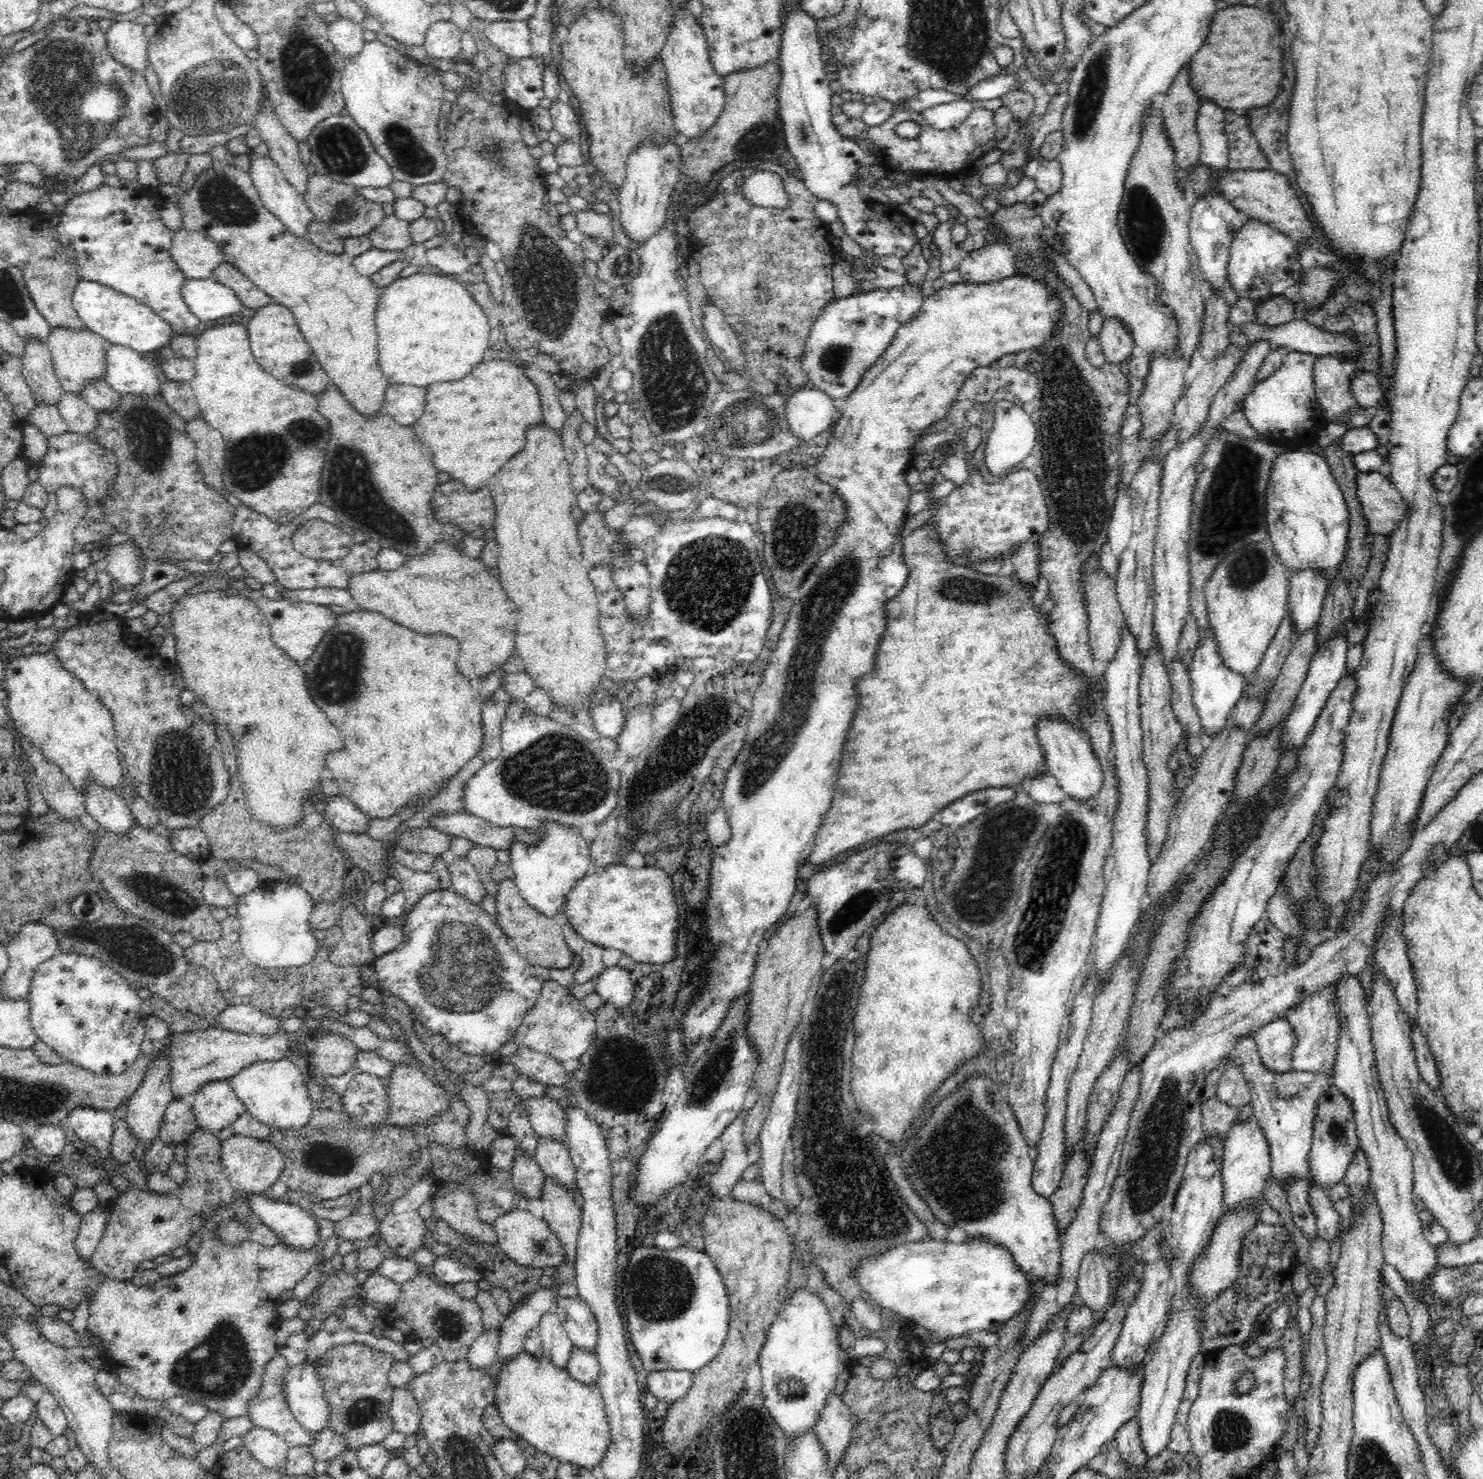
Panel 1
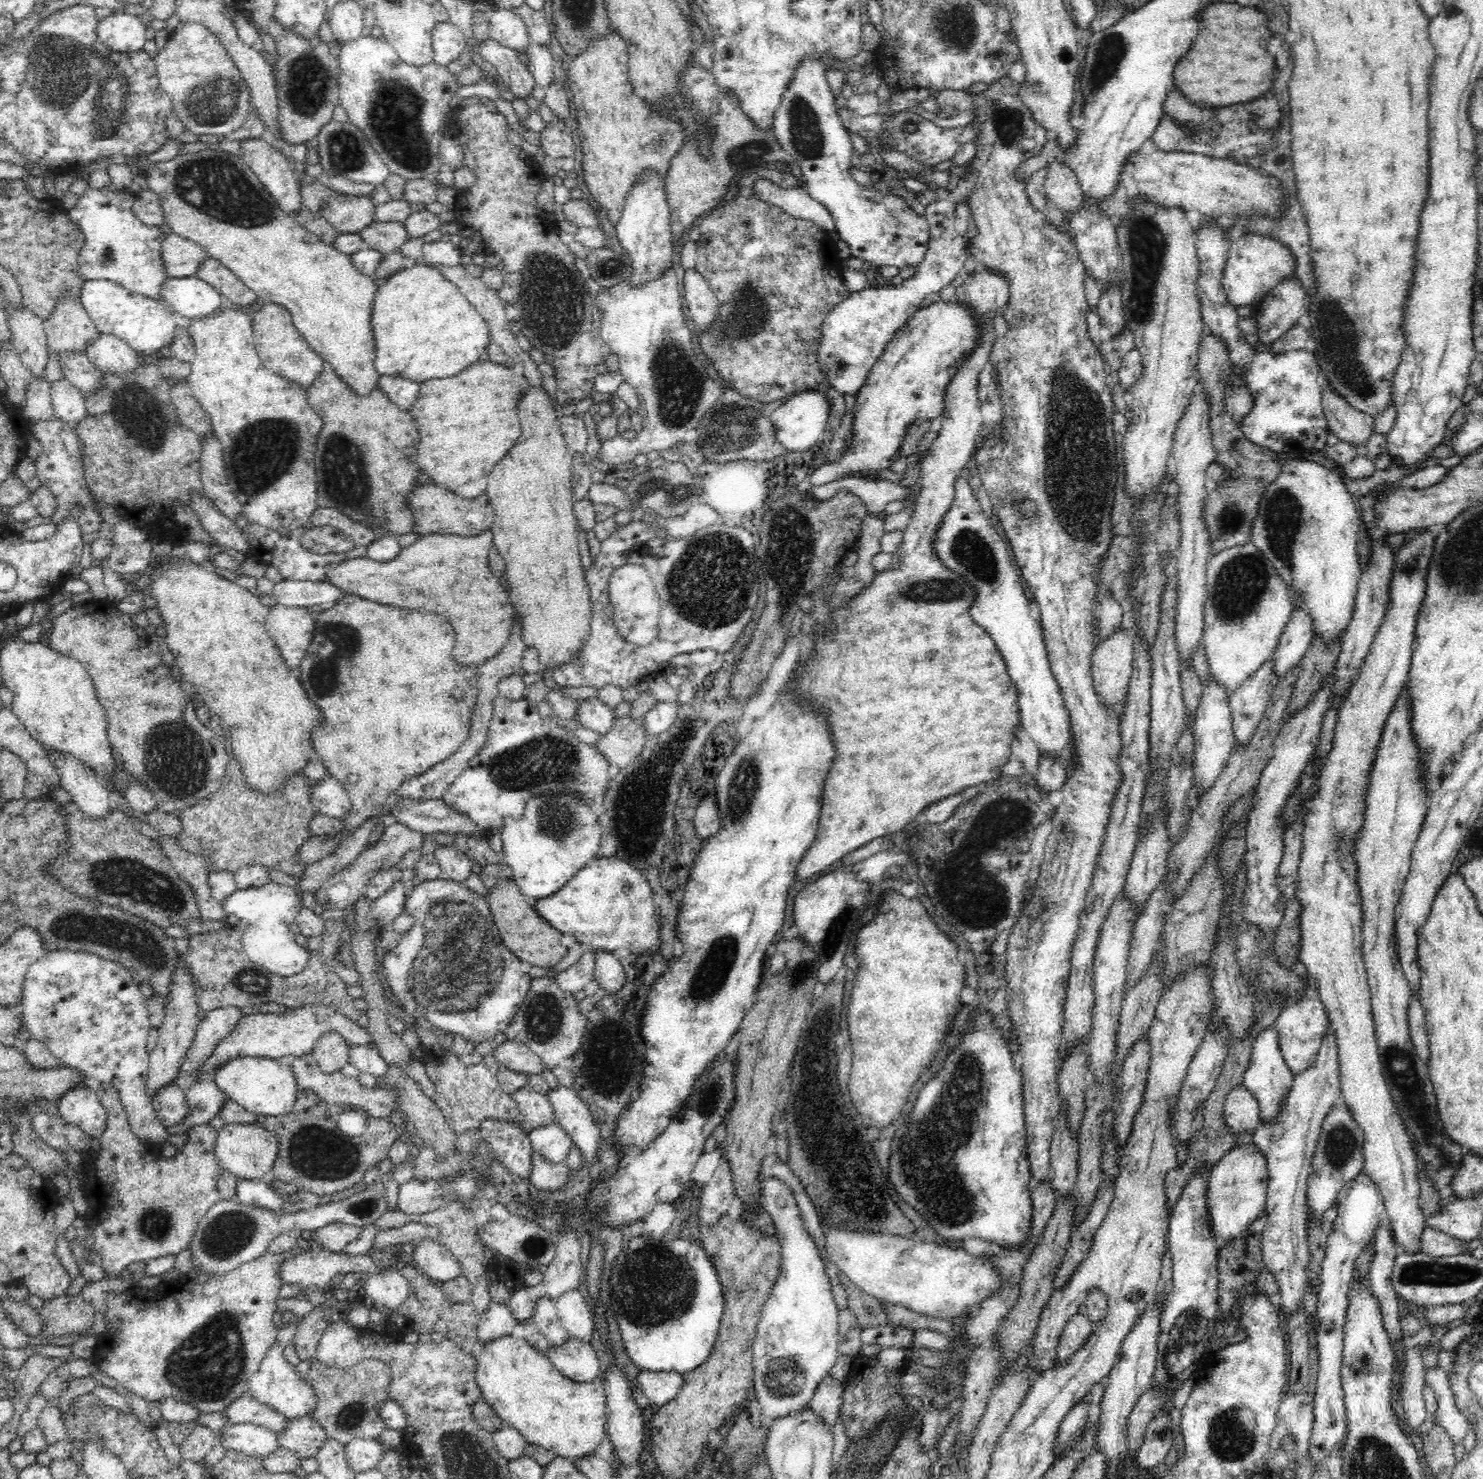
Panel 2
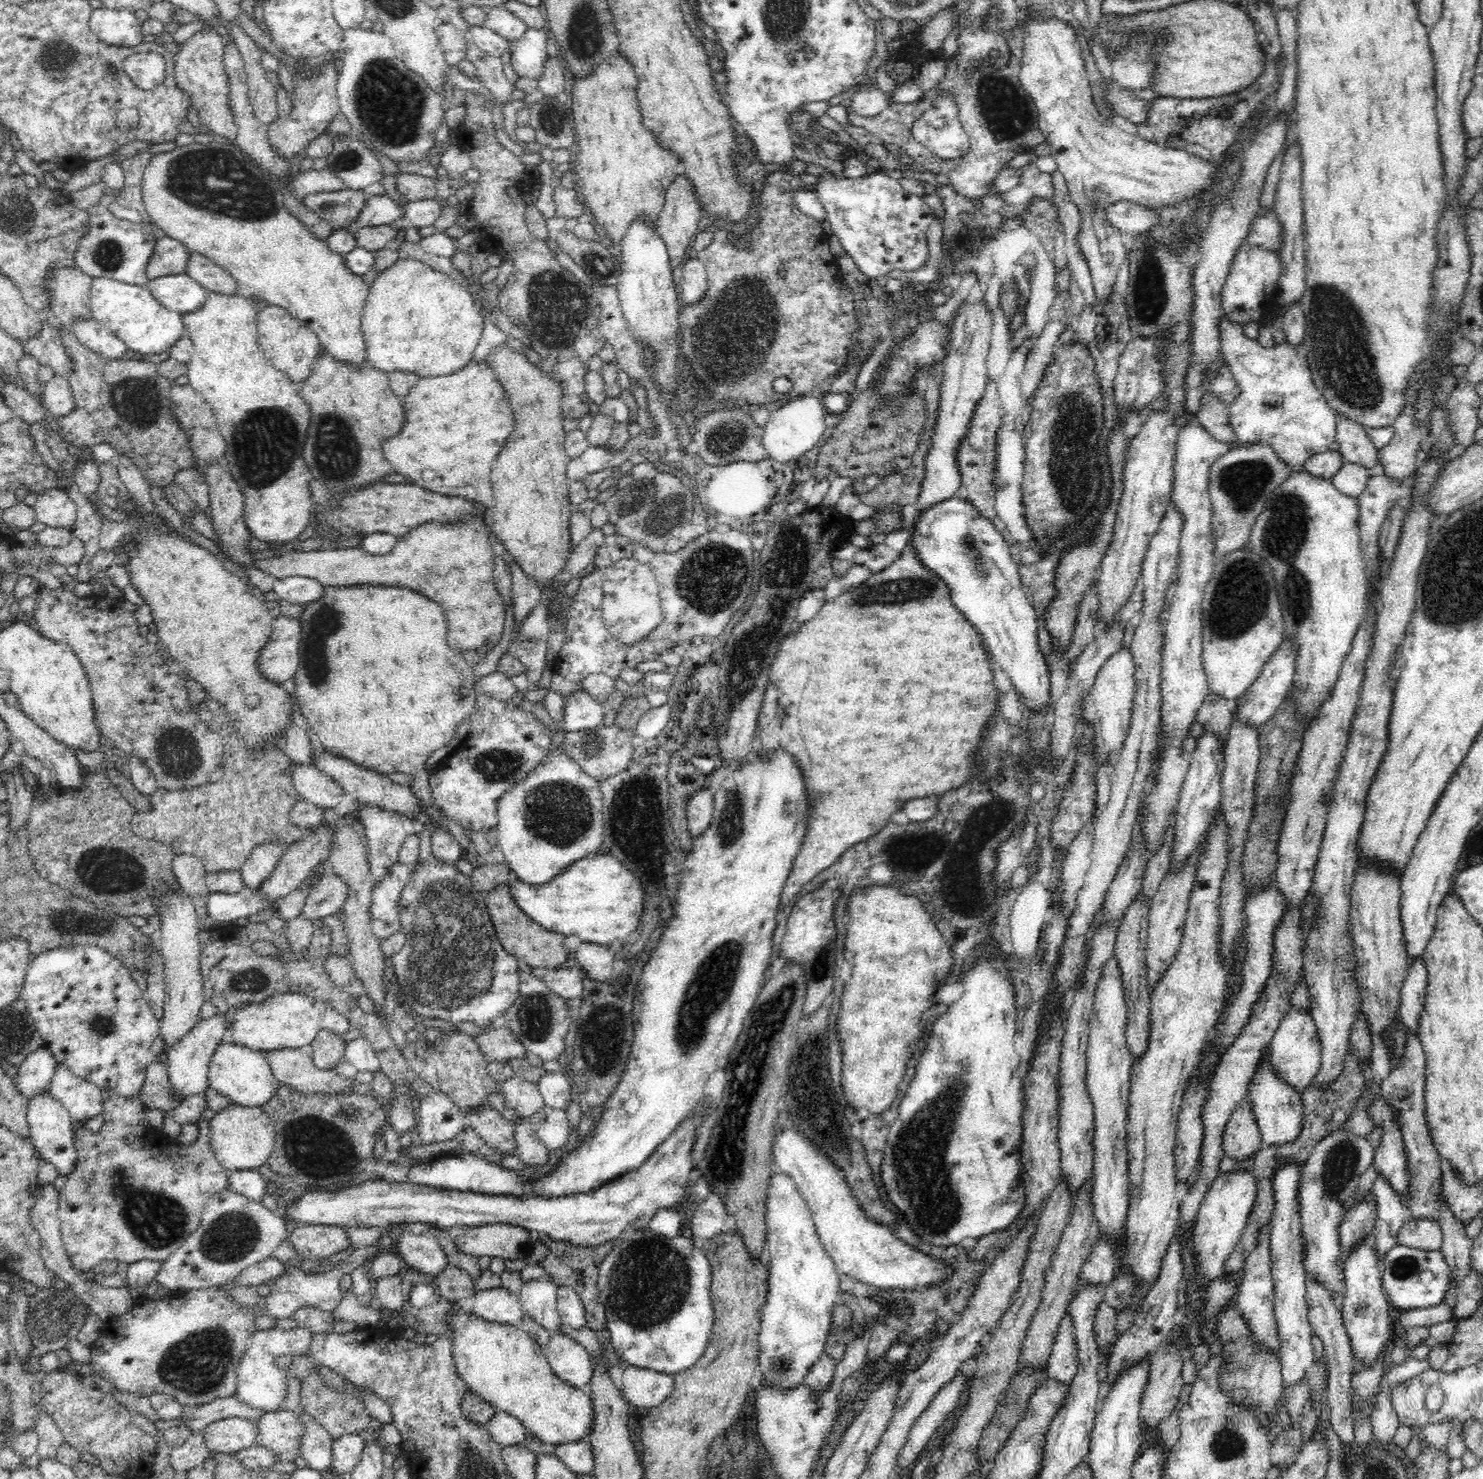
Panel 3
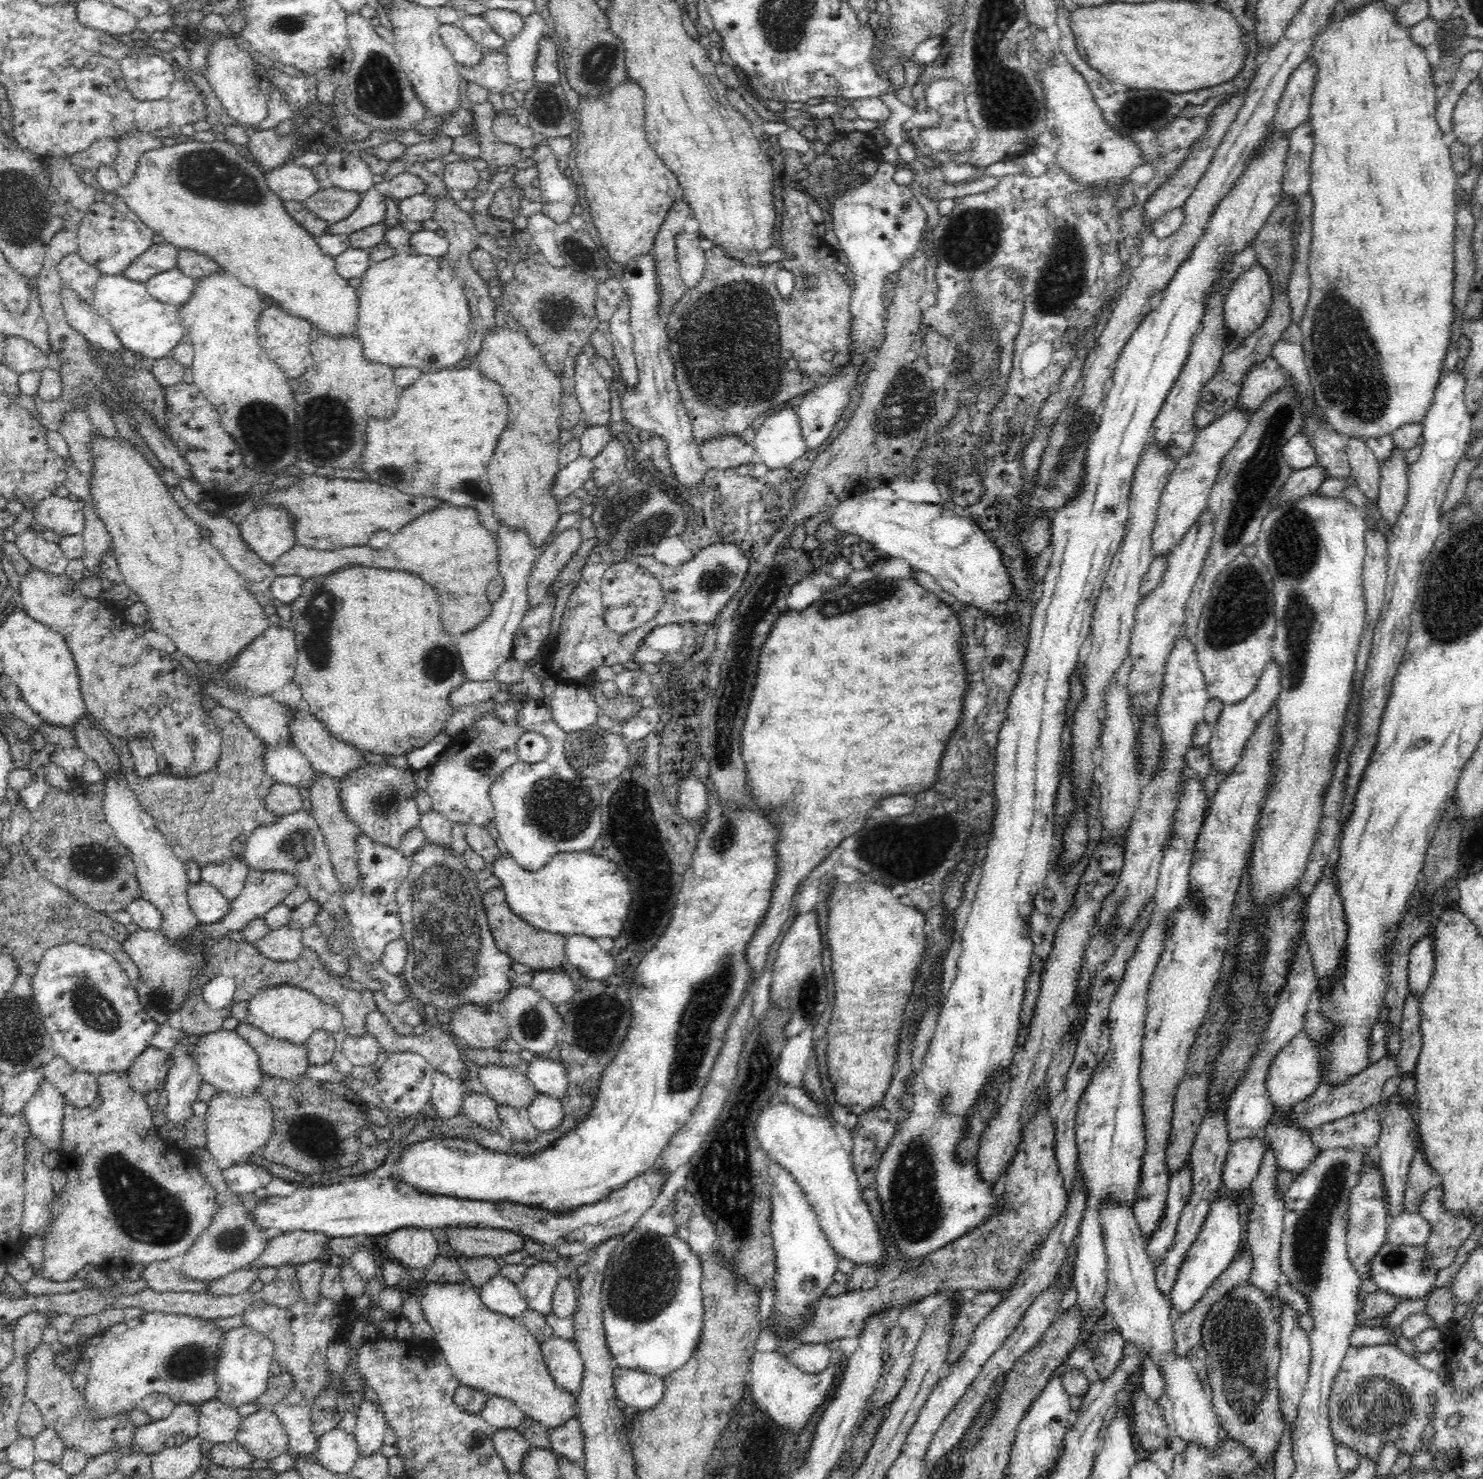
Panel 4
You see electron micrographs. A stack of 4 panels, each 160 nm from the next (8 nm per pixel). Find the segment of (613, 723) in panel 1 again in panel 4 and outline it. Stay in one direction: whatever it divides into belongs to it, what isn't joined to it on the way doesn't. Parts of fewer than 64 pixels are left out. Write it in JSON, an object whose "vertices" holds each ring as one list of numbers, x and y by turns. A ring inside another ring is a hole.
{"vertices":[[575,682,556,683,549,705,553,719,566,733,582,731,592,724,596,725,601,714,593,694]]}

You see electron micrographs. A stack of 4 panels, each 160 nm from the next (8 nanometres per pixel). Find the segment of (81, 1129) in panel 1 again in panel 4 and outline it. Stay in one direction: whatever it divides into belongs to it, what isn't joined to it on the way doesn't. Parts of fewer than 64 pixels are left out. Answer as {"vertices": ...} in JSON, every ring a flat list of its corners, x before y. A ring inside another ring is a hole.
{"vertices":[[53,1055,43,1065,43,1075,46,1081,62,1093,65,1102,76,1108,88,1107,99,1094,97,1076,72,1068,60,1055]]}

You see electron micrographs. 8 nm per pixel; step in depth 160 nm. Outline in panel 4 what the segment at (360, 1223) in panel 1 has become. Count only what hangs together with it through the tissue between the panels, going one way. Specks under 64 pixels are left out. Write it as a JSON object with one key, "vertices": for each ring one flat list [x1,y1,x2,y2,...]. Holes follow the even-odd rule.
{"vertices":[[296,1230,272,1238,263,1254,250,1266,256,1269,268,1266,302,1265,328,1257,328,1234]]}

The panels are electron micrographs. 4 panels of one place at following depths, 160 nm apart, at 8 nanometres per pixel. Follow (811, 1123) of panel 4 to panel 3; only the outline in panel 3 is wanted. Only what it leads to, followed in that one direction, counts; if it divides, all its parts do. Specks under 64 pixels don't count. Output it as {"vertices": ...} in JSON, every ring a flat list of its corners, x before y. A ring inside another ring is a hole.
{"vertices":[[786,1126,780,1132,775,1132,771,1154,774,1155,774,1162,780,1172,787,1174,796,1183,797,1190,806,1201,808,1209,812,1212,813,1222,817,1229,821,1244,827,1251,828,1256,836,1263,837,1273,845,1274,856,1278,866,1285,882,1289,909,1289,911,1291,934,1286,936,1282,952,1280,956,1271,952,1271,949,1264,940,1259,928,1257,926,1253,918,1251,915,1247,900,1241,892,1230,887,1226,874,1223,865,1216,864,1210,856,1197,852,1195,850,1185,844,1179,844,1173,834,1165,834,1161,820,1151,818,1143,812,1142,804,1132,796,1130,796,1126]]}

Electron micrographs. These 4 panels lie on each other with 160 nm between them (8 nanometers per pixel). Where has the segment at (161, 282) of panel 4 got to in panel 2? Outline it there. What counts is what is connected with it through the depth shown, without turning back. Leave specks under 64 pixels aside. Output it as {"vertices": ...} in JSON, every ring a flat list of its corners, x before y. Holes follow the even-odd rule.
{"vertices":[[197,277,168,278,162,287,162,301,178,316,191,320,218,314,228,305,210,284]]}

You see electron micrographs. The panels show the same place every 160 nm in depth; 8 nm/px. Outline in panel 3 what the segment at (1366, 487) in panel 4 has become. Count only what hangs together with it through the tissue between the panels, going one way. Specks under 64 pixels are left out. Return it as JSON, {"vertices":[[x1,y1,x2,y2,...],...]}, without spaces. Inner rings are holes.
{"vertices":[[1224,314,1219,328,1222,357,1228,363,1228,368,1232,371,1236,383,1240,387,1240,396,1229,406,1229,421,1237,442,1260,441,1272,445,1272,449,1276,451,1279,459,1289,465,1291,472,1300,472,1310,456,1326,452,1332,443,1337,442,1345,463,1354,462,1363,466,1369,471,1370,476,1378,472,1379,449,1372,444,1367,435,1367,429,1349,418,1340,416,1326,403,1324,394,1314,385,1312,370,1304,352,1296,351,1296,348,1288,342,1266,348,1257,339,1247,337,1242,325,1230,322,1230,319,1226,319]]}

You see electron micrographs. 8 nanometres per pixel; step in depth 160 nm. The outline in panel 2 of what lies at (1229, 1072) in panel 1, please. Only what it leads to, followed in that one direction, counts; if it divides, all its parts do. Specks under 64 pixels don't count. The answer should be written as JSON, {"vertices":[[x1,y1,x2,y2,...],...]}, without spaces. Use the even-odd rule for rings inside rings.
{"vertices":[[1241,1084,1228,1092,1224,1100,1224,1120,1230,1132,1253,1134,1259,1122,1259,1102]]}

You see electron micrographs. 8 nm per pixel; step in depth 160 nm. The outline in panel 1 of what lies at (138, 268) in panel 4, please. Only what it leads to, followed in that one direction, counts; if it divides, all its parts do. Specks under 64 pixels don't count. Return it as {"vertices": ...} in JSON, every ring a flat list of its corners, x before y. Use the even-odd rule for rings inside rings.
{"vertices":[[178,229,172,237,170,255,186,279,213,279,214,269,224,263,224,252,208,236,195,230]]}

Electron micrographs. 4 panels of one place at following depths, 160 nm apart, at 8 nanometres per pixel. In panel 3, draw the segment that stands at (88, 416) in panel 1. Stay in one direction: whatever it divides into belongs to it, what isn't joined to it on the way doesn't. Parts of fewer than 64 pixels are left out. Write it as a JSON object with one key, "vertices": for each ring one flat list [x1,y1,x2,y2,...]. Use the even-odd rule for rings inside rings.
{"vertices":[[54,375,43,387,42,405,52,416,66,416,74,408,74,395,65,376]]}

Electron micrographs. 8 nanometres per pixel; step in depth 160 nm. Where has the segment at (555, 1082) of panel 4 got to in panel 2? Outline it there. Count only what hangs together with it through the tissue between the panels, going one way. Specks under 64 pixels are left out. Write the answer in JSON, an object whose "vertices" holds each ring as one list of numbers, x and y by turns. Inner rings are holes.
{"vertices":[[558,1085,546,1095,552,1105,555,1121,562,1125,579,1148,583,1164,591,1167,597,1161,596,1149,601,1138,589,1106,572,1087]]}

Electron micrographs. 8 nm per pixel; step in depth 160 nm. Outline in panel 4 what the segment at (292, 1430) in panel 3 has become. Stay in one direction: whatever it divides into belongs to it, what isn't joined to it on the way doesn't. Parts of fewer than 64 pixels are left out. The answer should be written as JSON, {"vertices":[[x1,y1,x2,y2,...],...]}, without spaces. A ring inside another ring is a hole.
{"vertices":[[261,1408,259,1411,241,1418,239,1431,235,1441,258,1460,272,1460,284,1452,289,1452,289,1440,284,1425,271,1409]]}

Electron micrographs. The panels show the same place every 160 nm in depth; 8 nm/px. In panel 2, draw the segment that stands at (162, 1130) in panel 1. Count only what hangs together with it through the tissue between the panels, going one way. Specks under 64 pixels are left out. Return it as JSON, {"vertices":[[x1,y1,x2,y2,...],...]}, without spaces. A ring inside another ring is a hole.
{"vertices":[[176,1083,164,1086,151,1098,156,1115,164,1128,183,1122,188,1112,185,1092]]}

